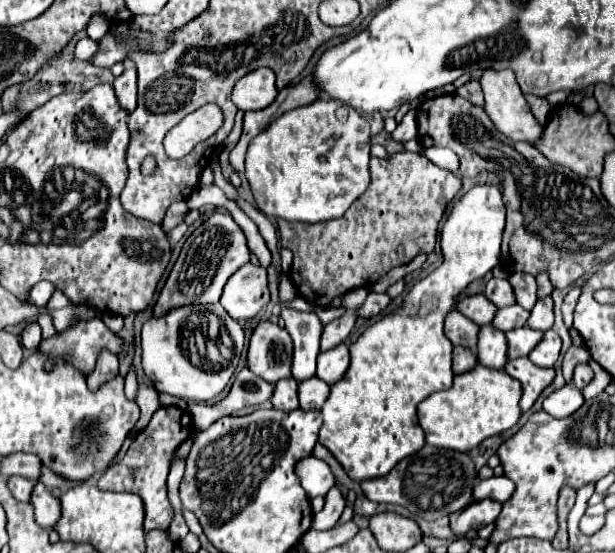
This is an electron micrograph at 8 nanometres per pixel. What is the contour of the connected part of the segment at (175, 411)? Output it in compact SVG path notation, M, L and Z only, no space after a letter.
M160 407L152 415L148 427L136 435L136 439L132 441L124 459L120 463L114 463L98 479L98 487L108 489L108 491L130 491L130 493L140 495L144 501L144 509L146 509L144 529L146 531L168 529L174 519L174 509L170 505L168 489L166 489L170 459L172 459L174 451L178 449L178 445L184 443L192 433L194 433L194 423L192 423L188 411L182 411L178 407Z

